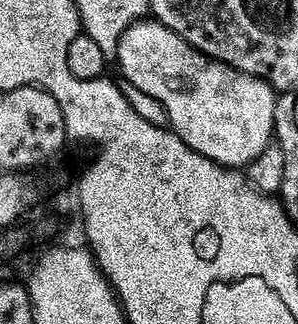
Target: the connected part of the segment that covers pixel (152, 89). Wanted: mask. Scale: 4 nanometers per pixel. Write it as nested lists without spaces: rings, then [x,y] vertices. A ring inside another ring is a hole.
[[[153,17],[139,19],[124,33],[118,42],[116,56],[118,67],[122,70],[122,79],[136,85],[136,89],[148,93],[148,97],[156,97],[160,105],[164,105],[164,113],[169,130],[175,131],[196,153],[208,157],[213,163],[231,169],[245,168],[274,139],[274,100],[275,88],[265,83],[260,77],[237,71],[217,59],[210,59],[196,50],[184,37],[180,37],[172,29]]]

